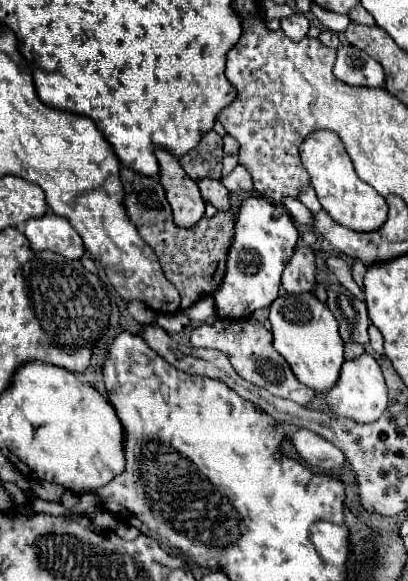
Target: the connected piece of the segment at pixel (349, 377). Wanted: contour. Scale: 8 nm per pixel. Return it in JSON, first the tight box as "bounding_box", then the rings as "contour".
{"bounding_box":[326,352,388,422],"contour":[[[364,352],[356,360],[346,360],[340,370],[340,378],[334,384],[334,388],[328,390],[326,402],[332,402],[332,414],[336,416],[348,416],[354,422],[374,422],[380,418],[380,414],[386,410],[388,394],[386,394],[386,382],[382,378],[382,370],[372,354]]]}

